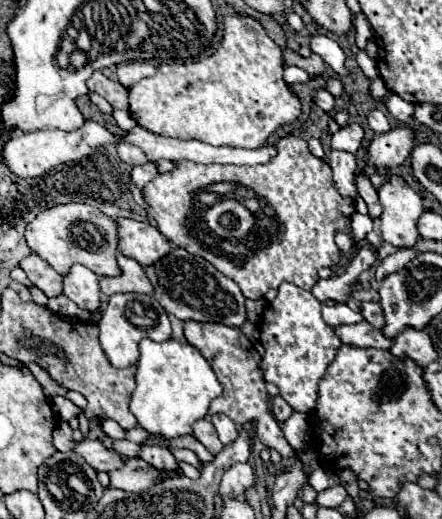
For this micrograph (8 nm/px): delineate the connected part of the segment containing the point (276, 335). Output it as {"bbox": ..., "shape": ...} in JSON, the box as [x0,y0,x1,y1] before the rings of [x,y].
{"bbox":[260,282,340,414],"shape":[[[284,282],[278,288],[278,296],[274,298],[272,304],[268,304],[262,322],[260,322],[260,342],[266,348],[264,358],[262,358],[262,368],[264,368],[264,376],[268,382],[274,382],[280,388],[280,396],[296,410],[296,412],[304,412],[310,414],[316,406],[316,388],[318,388],[318,380],[320,376],[324,376],[328,364],[334,360],[336,356],[336,348],[340,348],[340,338],[334,334],[334,328],[328,326],[322,316],[320,316],[320,308],[322,304],[304,288],[298,288],[296,284]]]}

